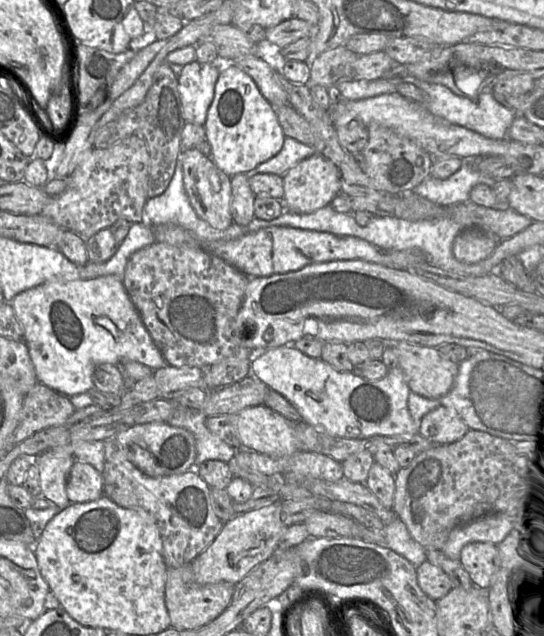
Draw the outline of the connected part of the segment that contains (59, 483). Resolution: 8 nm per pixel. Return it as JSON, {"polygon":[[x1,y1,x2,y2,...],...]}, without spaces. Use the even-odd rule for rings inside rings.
{"polygon":[[48,450,33,459,39,472,41,497,52,501,60,510,67,508,70,501,66,493,66,484,72,466,73,455,66,451]]}

